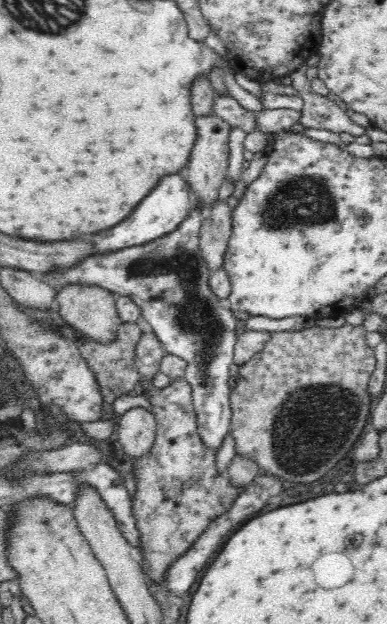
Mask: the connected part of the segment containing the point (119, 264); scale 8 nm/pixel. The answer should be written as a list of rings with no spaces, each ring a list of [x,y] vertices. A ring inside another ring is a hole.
[[[194,200],[193,209],[187,214],[178,226],[169,233],[160,235],[150,242],[138,243],[137,245],[122,247],[117,251],[96,254],[94,257],[82,260],[80,264],[62,270],[62,272],[50,272],[46,274],[54,278],[58,288],[66,283],[96,283],[106,287],[114,294],[130,297],[141,310],[141,315],[152,326],[152,331],[160,340],[164,351],[169,355],[178,356],[187,363],[184,379],[191,385],[192,402],[198,414],[197,422],[200,425],[200,435],[204,443],[210,449],[218,450],[221,446],[221,438],[230,432],[230,418],[232,416],[229,407],[231,393],[228,380],[230,380],[230,366],[233,364],[234,345],[236,342],[236,322],[230,310],[223,310],[219,298],[212,294],[208,288],[210,271],[207,262],[202,257],[199,249],[200,222],[206,216],[208,208]]]

